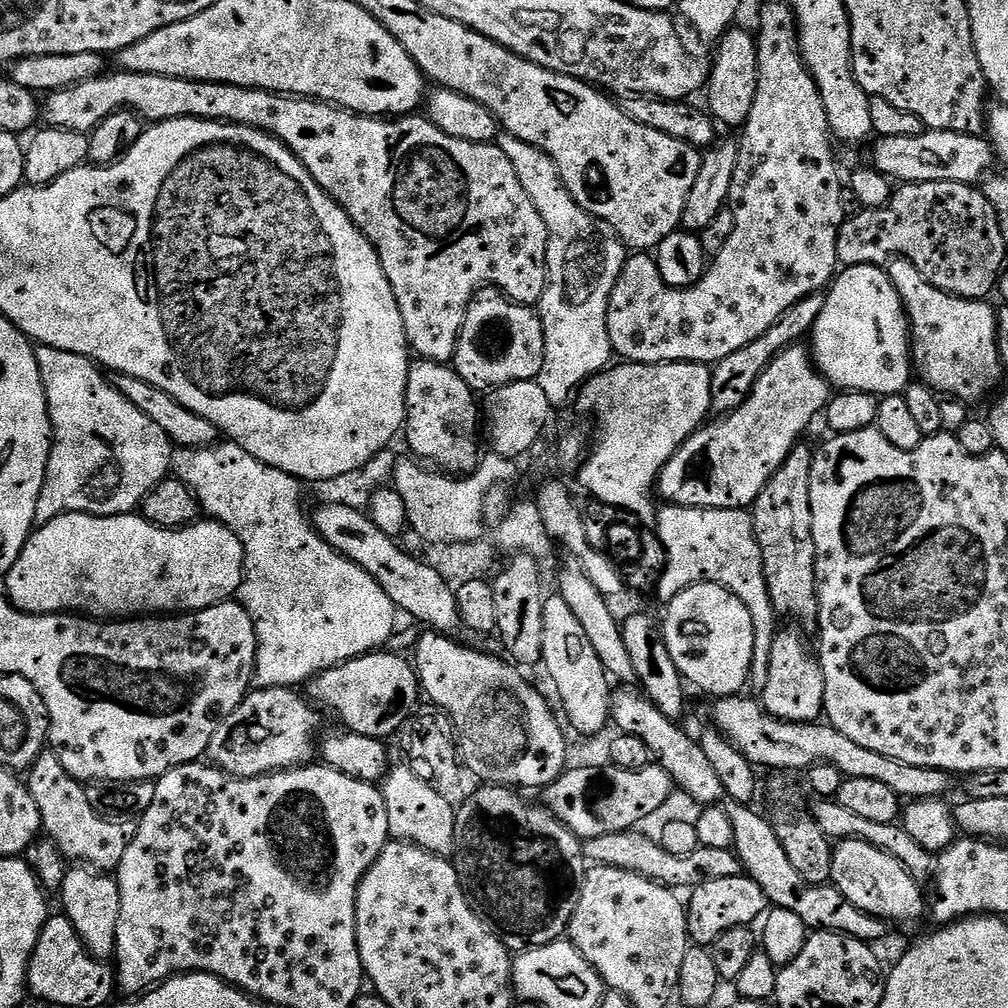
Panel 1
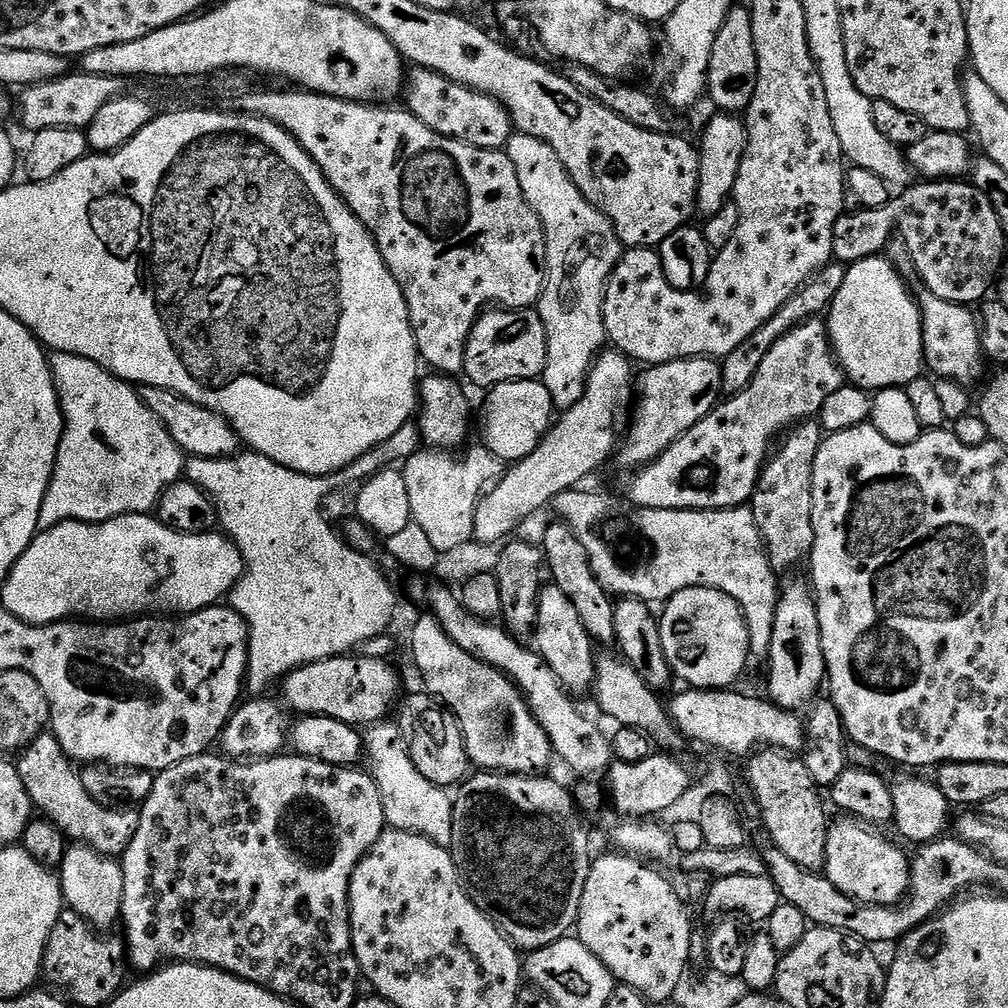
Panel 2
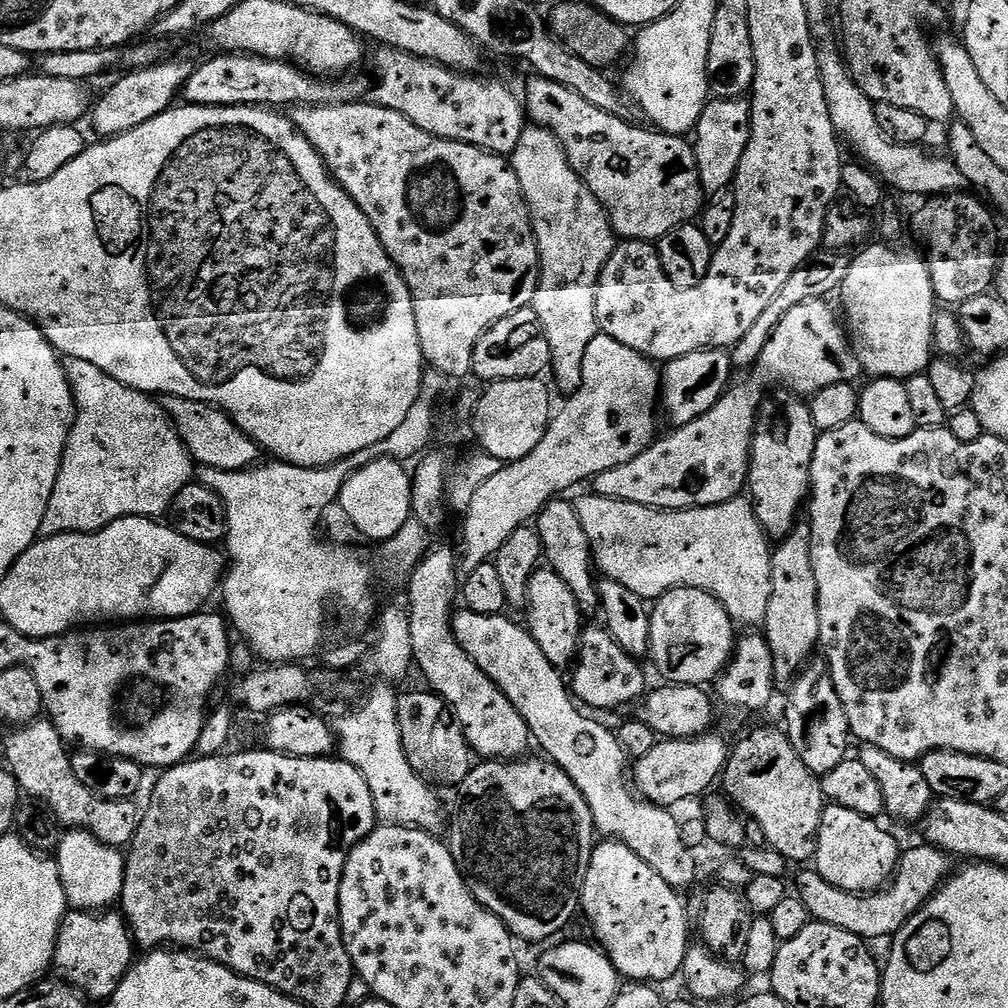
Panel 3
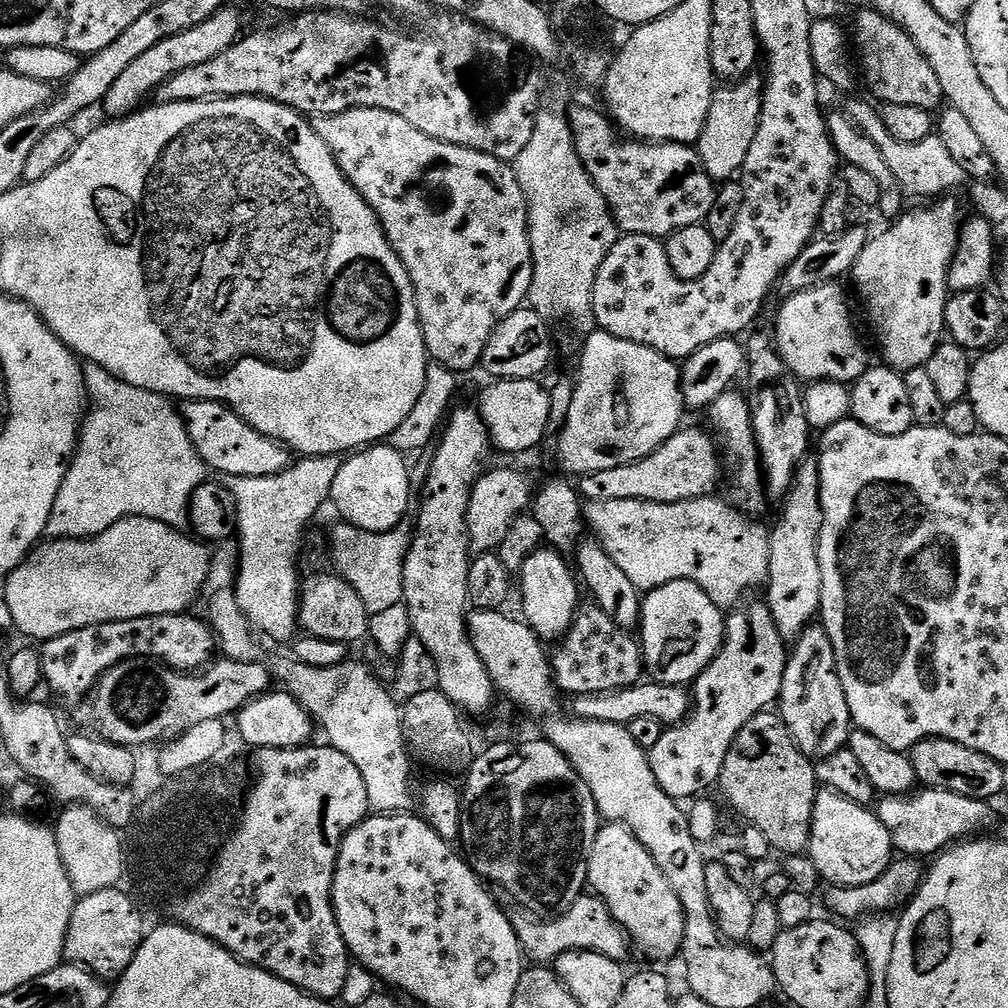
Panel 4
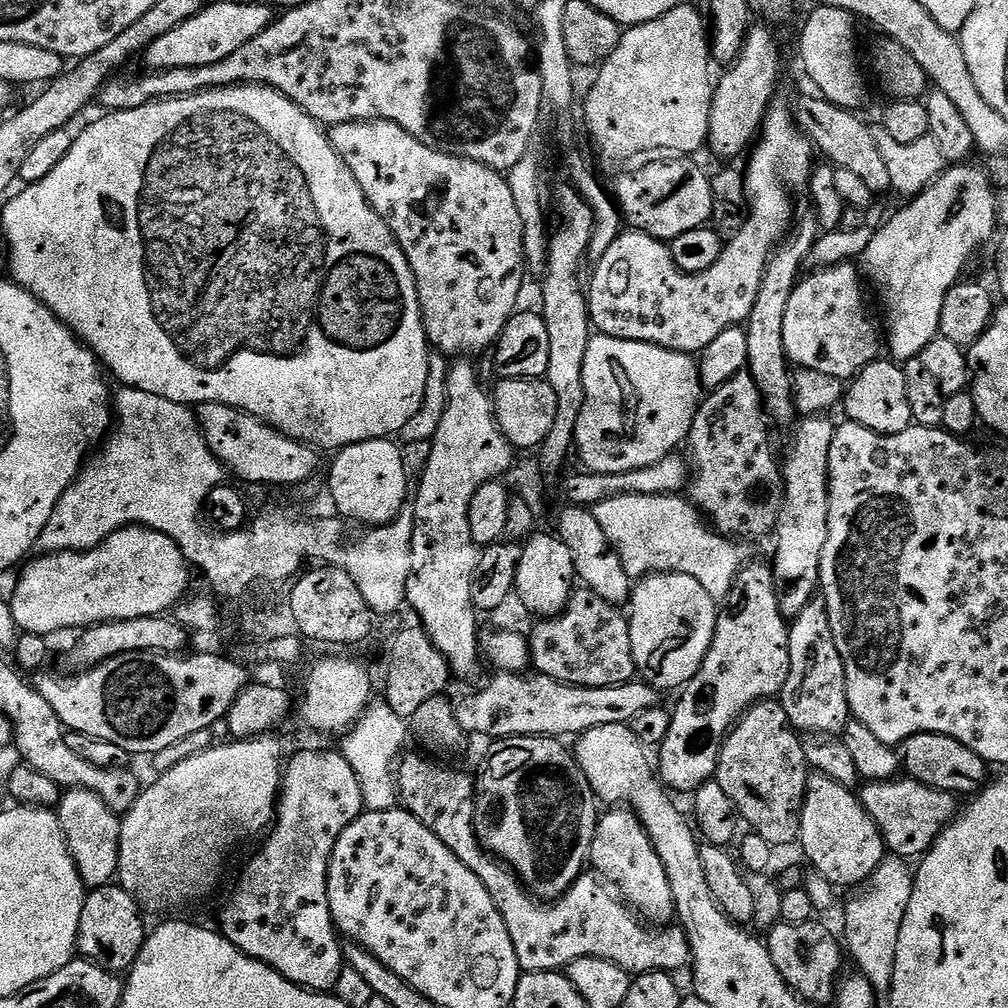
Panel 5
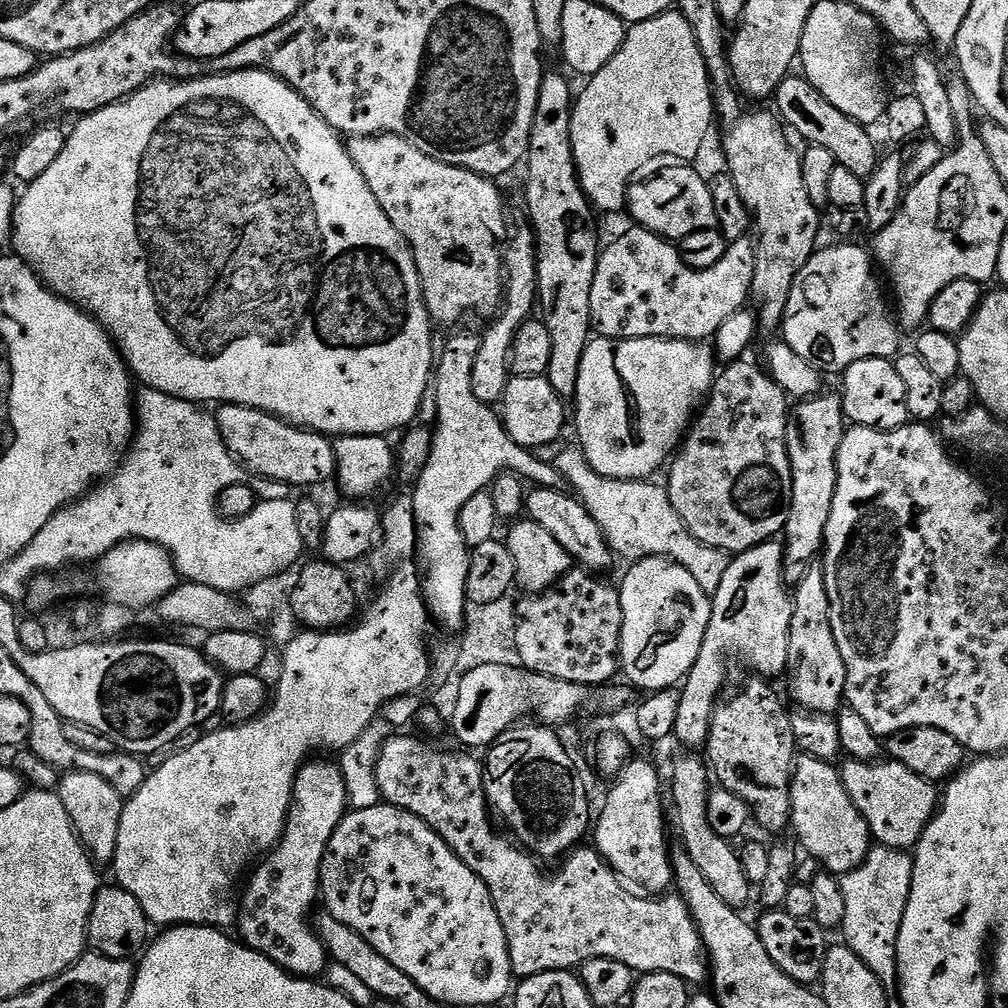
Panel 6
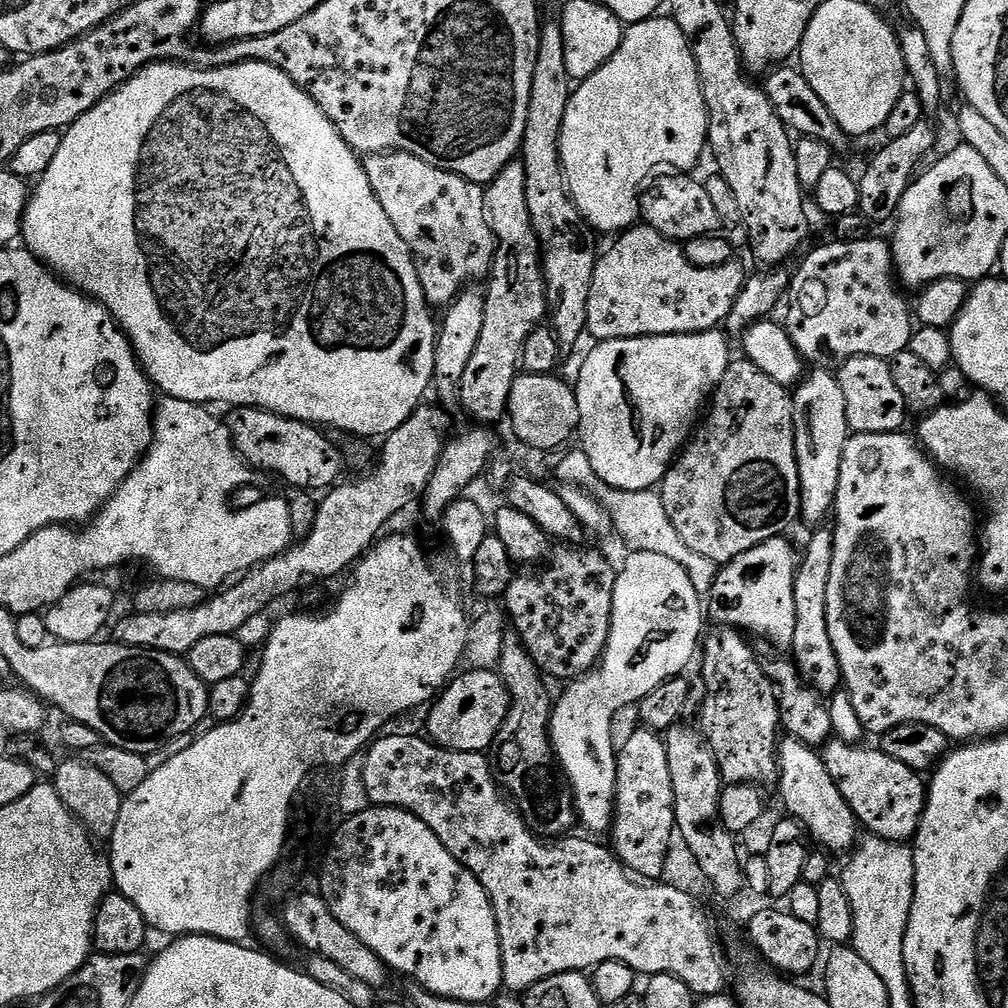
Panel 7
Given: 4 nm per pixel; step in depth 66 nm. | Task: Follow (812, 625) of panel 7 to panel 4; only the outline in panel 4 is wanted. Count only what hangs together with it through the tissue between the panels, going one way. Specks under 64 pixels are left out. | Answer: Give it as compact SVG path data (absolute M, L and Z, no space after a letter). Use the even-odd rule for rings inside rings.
M809 626L791 645L786 674L782 678L778 714L784 719L798 750L813 762L824 760L847 745L854 729L852 715L850 706L846 706L842 678L838 678L834 646L823 626Z

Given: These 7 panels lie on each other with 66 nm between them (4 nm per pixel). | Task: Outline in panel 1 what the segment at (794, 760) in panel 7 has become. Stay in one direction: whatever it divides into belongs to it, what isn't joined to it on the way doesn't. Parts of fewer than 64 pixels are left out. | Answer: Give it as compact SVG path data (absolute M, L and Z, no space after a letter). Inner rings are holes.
M842 840L832 850L831 887L836 888L858 910L889 925L916 924L926 916L926 896L921 881L908 873L898 858L890 858L878 846L865 840Z

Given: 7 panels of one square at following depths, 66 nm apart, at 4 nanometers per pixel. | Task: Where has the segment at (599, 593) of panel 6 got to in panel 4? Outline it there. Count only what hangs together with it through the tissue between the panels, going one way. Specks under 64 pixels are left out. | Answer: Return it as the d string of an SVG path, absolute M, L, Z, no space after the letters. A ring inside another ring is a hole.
M595 602L581 603L568 632L560 636L555 647L550 652L550 663L556 686L561 693L572 692L573 697L628 688L631 684L641 683L646 672L639 639L629 629L620 628L618 622L614 622L614 618L610 618L610 614L606 614L606 610L599 608Z

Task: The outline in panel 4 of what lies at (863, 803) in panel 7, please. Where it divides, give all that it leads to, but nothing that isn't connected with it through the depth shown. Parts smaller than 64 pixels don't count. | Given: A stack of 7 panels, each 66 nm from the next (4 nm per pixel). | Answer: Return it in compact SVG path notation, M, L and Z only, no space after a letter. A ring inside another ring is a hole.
M921 787L907 795L885 795L874 811L882 826L890 830L892 847L897 853L908 858L932 858L965 838L991 833L988 831L996 824L996 812L992 807L986 800L962 798L962 794L950 794L950 790Z

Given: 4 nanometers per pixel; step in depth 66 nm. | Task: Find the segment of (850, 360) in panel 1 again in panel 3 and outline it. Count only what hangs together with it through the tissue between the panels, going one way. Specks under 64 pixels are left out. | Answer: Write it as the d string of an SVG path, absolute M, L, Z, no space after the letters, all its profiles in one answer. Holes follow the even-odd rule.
M883 242L875 243L869 243L860 250L865 252L857 251L852 256L852 265L838 291L838 298L844 303L842 320L846 325L846 335L852 345L852 353L869 377L885 376L891 380L905 381L909 376L927 373L928 365L934 359L932 335L938 311L938 299L934 283L931 281L928 261L921 253L919 256L916 252L899 252L899 247L889 246Z

